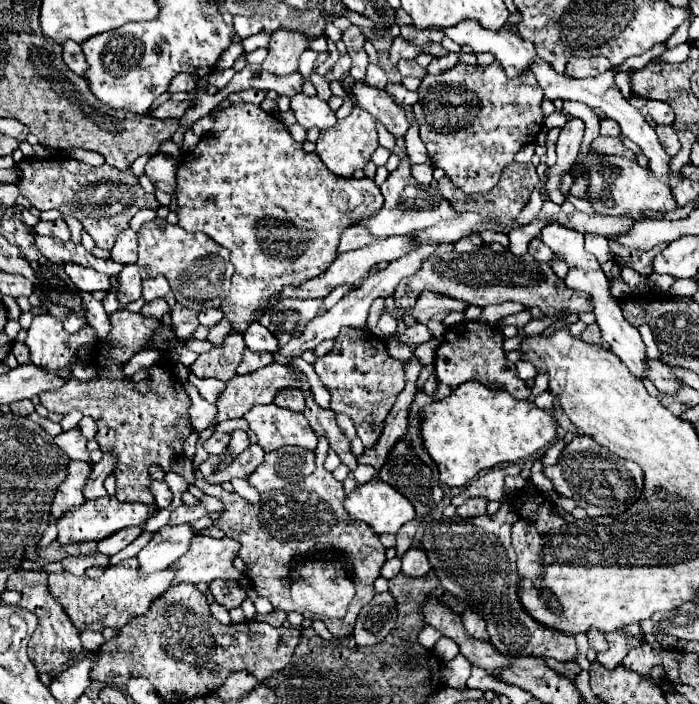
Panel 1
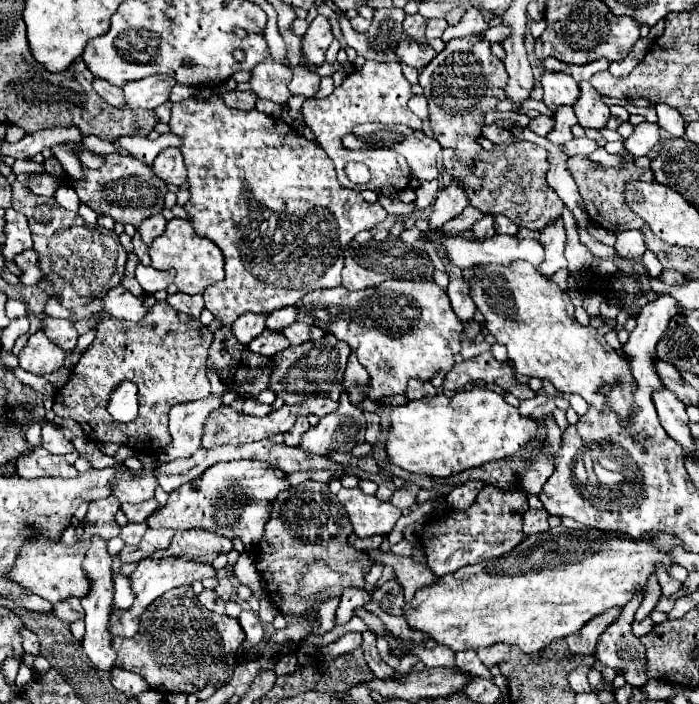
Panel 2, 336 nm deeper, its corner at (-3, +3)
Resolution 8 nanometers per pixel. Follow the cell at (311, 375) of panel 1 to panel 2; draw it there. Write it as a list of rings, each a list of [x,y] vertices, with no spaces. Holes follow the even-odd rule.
[[[296,307],[276,309],[268,315],[268,329],[284,329],[296,321],[296,315],[298,315]]]

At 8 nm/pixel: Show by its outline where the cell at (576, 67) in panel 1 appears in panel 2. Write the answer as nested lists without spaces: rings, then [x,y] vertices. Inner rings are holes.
[[[588,81],[580,83],[580,101],[576,101],[574,111],[578,125],[582,125],[584,129],[604,129],[610,119],[608,105],[602,103],[600,93]]]

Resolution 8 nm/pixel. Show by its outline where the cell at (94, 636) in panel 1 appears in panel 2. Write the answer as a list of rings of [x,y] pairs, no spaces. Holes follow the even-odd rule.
[[[68,597],[60,603],[54,603],[54,615],[64,623],[74,623],[78,619],[84,619],[84,609],[80,605],[80,599]]]

